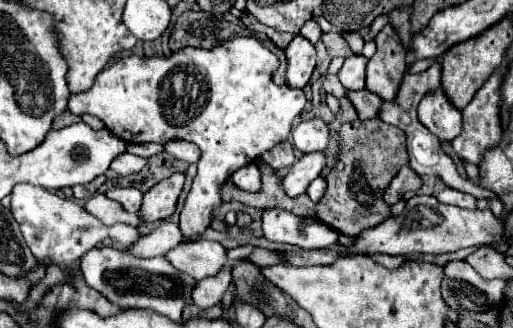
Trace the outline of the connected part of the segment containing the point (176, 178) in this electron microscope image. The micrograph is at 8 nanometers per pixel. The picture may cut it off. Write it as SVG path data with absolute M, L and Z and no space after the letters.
M174 173L168 179L162 179L160 183L156 183L146 195L144 195L144 203L140 209L140 215L146 223L156 223L160 219L166 219L174 213L176 209L176 201L178 195L182 191L186 175L184 173Z

